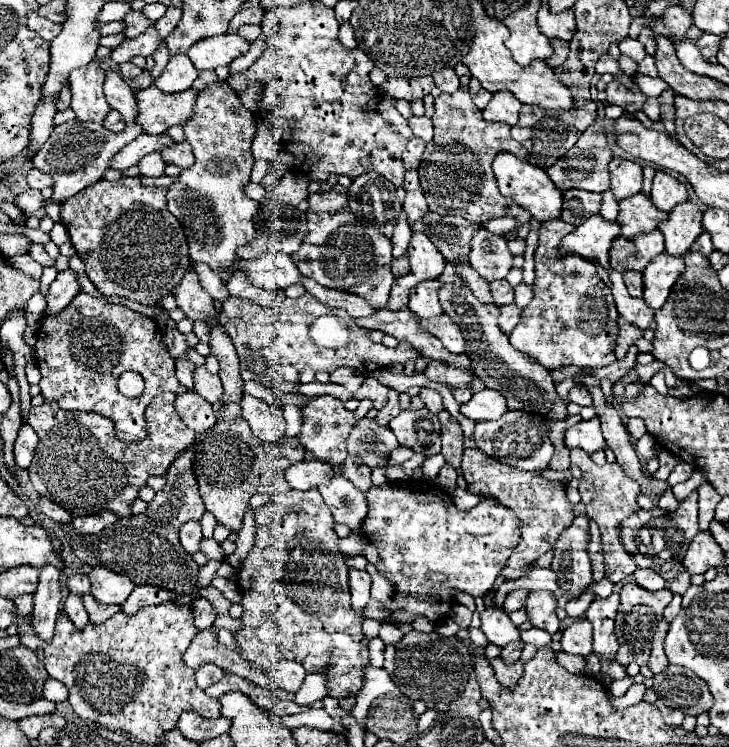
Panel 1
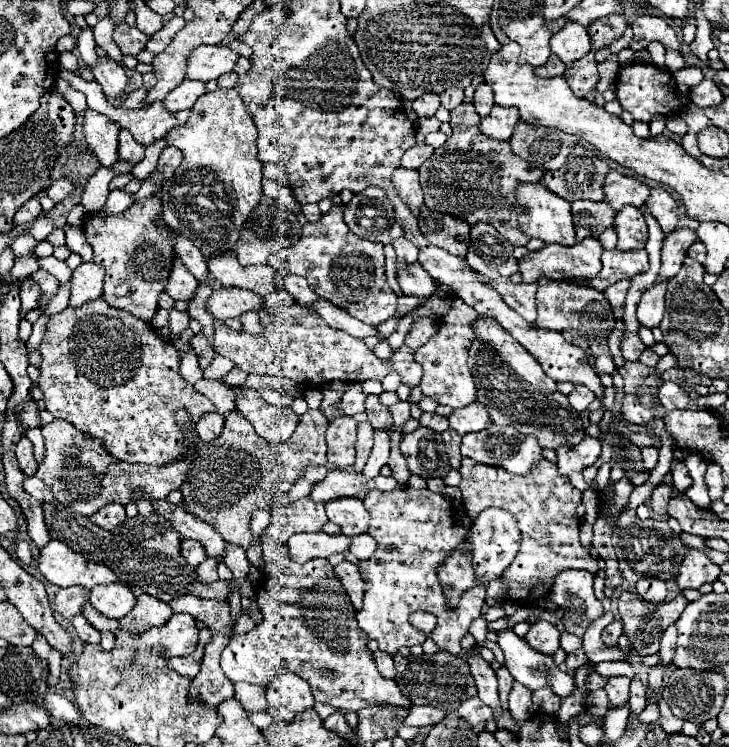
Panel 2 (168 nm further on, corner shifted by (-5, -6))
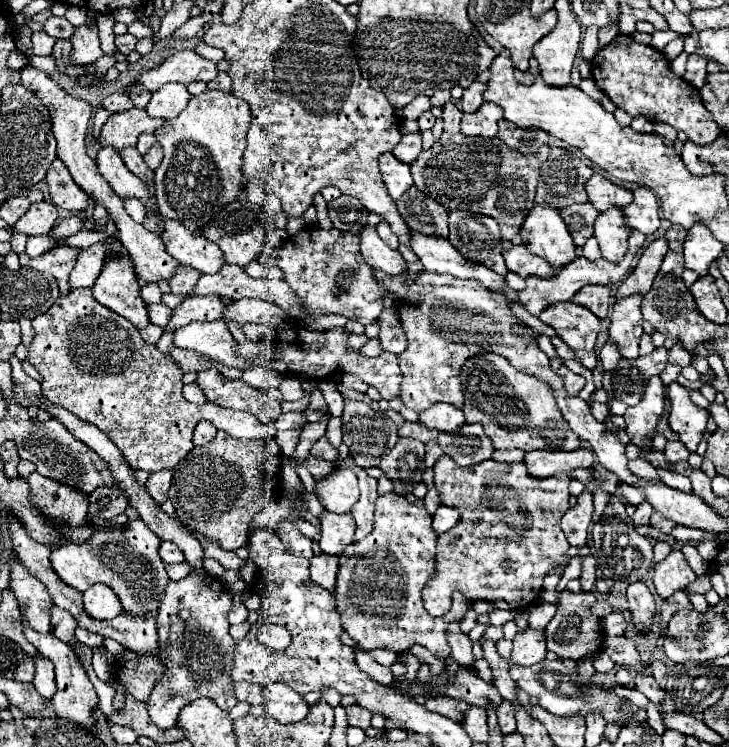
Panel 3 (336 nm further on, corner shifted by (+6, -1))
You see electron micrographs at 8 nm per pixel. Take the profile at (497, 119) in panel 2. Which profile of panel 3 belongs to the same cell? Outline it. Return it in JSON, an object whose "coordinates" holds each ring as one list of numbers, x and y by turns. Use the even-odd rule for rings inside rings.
{"coordinates":[[484,102,480,110,462,116,462,132,468,136,496,136,498,120,504,118,504,112,494,102]]}

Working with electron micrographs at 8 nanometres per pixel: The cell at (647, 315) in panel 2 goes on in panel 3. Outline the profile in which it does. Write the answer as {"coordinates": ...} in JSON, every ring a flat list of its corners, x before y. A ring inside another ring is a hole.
{"coordinates":[[634,294,618,300,612,308,608,338,618,342,620,354,624,358,638,356,638,342,642,336,642,322,644,322,640,304,642,304,642,294]]}

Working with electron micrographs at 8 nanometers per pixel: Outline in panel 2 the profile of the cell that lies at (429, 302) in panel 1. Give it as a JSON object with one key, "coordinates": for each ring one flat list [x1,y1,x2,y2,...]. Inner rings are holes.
{"coordinates":[[411,263,397,271,397,281,405,295,413,295,421,301,429,299,435,291,435,281,427,275,427,271,419,263]]}

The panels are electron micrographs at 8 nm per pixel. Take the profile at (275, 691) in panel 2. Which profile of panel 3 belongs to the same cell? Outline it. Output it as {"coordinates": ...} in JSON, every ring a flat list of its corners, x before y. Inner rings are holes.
{"coordinates":[[268,684,264,686,264,708,266,708,266,716,278,720,278,722,300,722,310,706,306,704,304,696,294,692,290,686,284,684]]}

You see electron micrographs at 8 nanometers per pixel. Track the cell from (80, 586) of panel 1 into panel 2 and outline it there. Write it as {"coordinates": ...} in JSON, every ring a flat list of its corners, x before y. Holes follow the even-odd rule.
{"coordinates":[[69,587,69,589,59,589,53,603,55,603,55,613,61,615,63,619,71,619,81,611,81,605,89,599,89,591,83,591,81,587]]}

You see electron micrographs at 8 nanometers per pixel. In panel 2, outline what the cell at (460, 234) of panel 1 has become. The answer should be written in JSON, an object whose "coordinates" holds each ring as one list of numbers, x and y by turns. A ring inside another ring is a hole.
{"coordinates":[[425,205,419,215,419,231,429,239,431,245,449,251,451,255,465,257,469,243,469,223,439,211,431,211]]}

